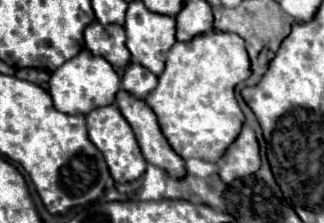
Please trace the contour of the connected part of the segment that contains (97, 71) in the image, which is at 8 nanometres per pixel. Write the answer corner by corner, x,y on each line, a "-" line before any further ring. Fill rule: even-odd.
82,50
68,62
64,62
58,70
50,74
50,96
54,100
54,108
64,114
88,114
98,106
114,104
114,96
120,90
120,78
114,68
102,60
102,56
94,56
90,50

